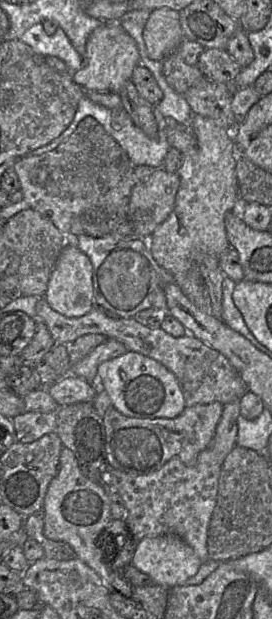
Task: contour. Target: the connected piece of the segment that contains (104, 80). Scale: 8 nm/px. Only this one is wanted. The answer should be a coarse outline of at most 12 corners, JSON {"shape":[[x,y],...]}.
{"shape":[[118,22],[89,36],[73,80],[84,90],[120,92],[140,61]]}

